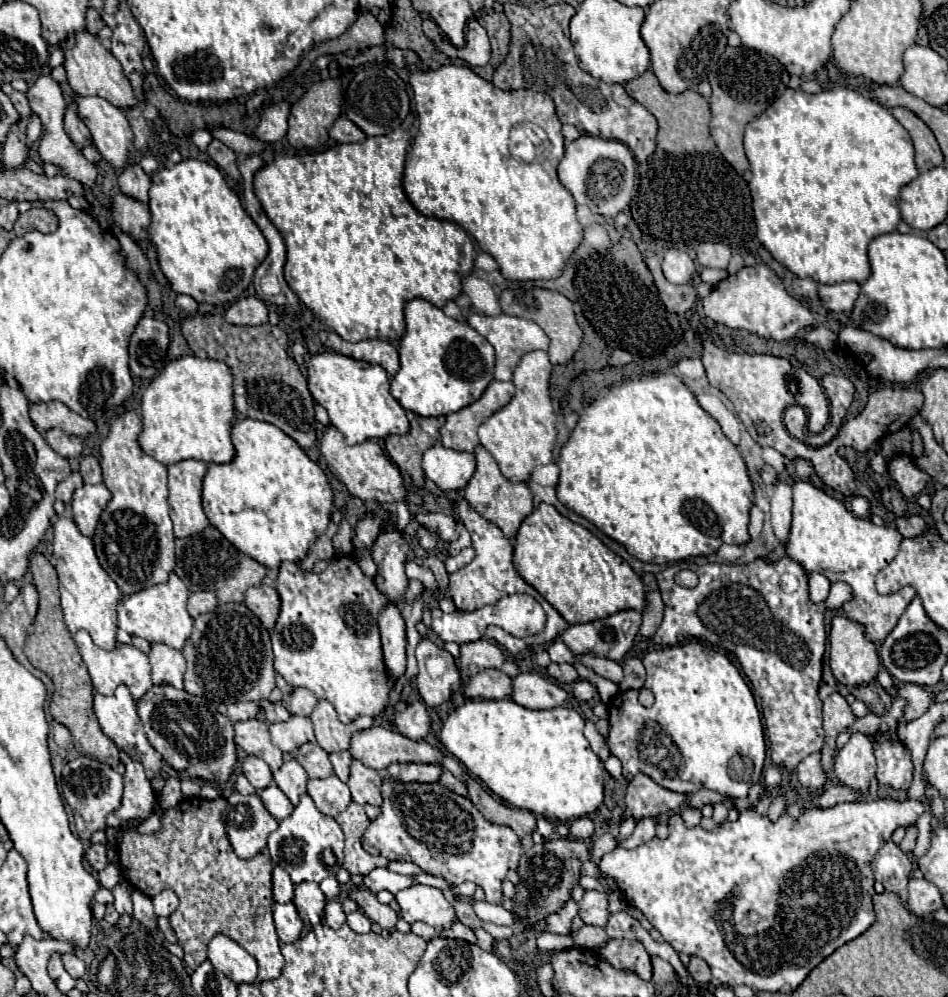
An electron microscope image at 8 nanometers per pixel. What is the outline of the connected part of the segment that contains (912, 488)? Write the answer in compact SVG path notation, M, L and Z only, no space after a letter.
M896 456L888 464L888 476L898 484L900 492L904 496L916 496L924 490L930 476L916 468L914 460L910 456Z

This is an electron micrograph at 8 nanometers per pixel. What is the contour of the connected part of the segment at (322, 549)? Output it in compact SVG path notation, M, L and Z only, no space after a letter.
M330 522L330 524L328 524L328 528L326 528L326 532L324 532L322 536L318 536L318 538L316 538L316 542L310 546L308 556L300 562L300 568L302 568L302 570L310 572L310 570L312 570L312 566L314 566L314 562L318 562L318 560L326 560L326 558L330 558L330 556L334 554L332 538L334 538L334 534L336 534L336 532L338 532L338 526L336 526L334 522Z

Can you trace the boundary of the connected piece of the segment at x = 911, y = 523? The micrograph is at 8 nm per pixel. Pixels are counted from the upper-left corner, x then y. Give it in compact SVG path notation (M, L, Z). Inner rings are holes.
M910 516L910 518L896 518L896 530L902 536L918 536L926 530L926 522L920 516Z

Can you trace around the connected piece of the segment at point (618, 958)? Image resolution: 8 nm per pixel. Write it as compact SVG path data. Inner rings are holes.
M608 940L600 950L602 960L618 970L628 970L638 974L642 980L650 980L652 966L650 956L638 940Z

